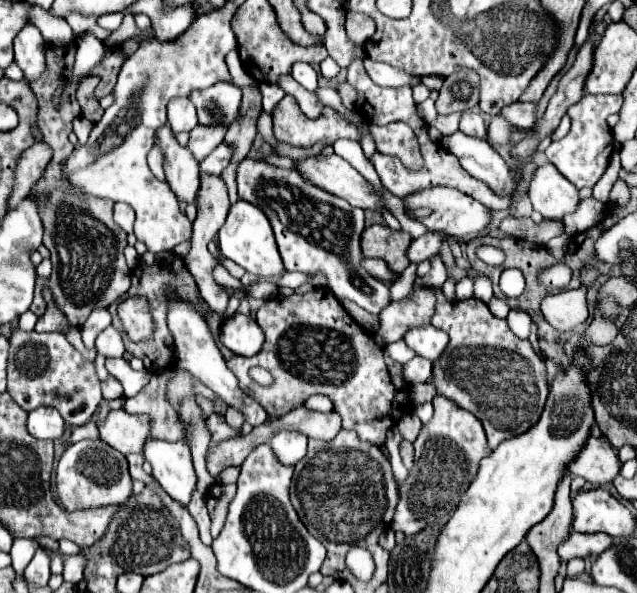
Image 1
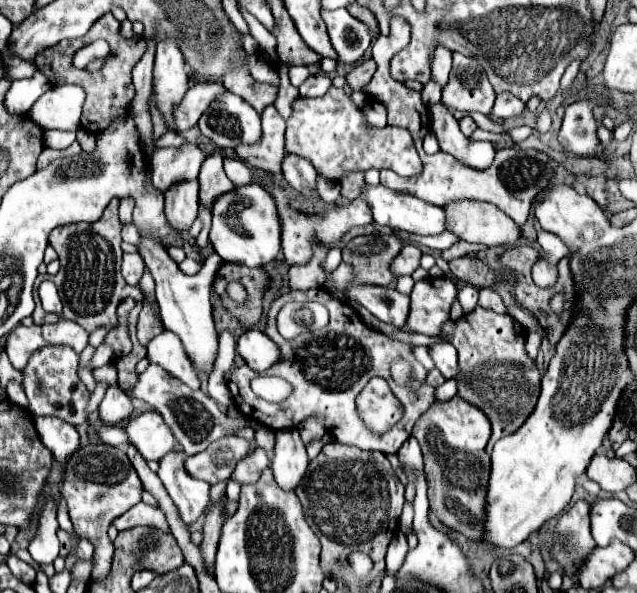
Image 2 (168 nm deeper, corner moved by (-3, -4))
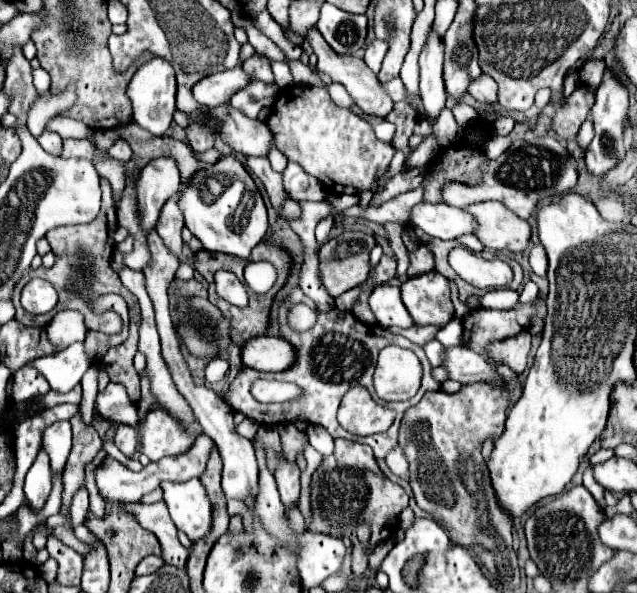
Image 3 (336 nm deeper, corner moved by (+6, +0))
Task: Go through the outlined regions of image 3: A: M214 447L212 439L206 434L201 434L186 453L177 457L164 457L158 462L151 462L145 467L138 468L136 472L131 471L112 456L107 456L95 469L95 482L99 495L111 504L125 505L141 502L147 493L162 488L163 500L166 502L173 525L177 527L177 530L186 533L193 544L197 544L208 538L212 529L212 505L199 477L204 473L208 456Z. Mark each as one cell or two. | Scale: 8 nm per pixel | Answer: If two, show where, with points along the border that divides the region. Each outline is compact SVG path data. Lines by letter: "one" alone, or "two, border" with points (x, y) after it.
A: two, border (198, 478), (194, 477), (181, 482), (166, 480), (161, 487)

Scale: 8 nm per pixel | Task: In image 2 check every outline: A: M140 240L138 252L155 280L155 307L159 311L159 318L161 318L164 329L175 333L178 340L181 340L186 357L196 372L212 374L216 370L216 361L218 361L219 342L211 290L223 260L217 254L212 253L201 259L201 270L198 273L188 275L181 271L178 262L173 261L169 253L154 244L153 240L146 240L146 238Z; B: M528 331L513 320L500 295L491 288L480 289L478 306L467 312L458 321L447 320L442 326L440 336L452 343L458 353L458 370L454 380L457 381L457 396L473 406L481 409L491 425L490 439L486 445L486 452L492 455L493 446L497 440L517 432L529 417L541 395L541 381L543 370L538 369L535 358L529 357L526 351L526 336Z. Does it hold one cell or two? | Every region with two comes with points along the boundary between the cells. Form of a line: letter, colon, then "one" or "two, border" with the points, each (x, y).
A: one
B: two, border (478, 306), (493, 311), (507, 314)

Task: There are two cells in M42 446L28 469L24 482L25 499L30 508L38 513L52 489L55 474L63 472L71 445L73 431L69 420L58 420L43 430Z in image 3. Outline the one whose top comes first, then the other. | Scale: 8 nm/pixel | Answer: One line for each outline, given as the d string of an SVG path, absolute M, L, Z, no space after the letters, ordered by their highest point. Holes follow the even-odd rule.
M58 420L43 430L41 438L42 446L48 453L52 474L63 472L71 445L73 443L73 431L69 420Z
M40 448L26 473L23 486L25 499L36 513L44 507L50 495L53 476L48 453L44 448Z

